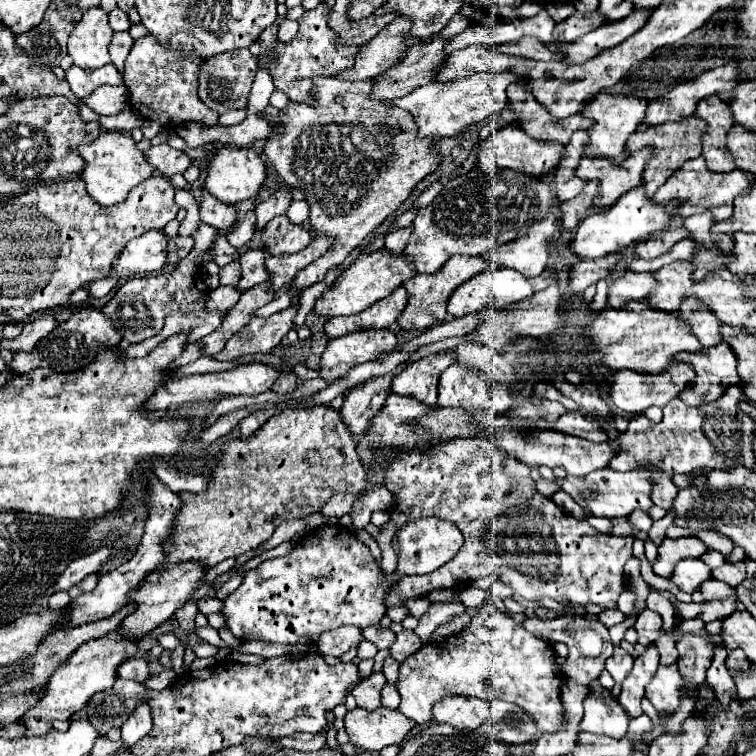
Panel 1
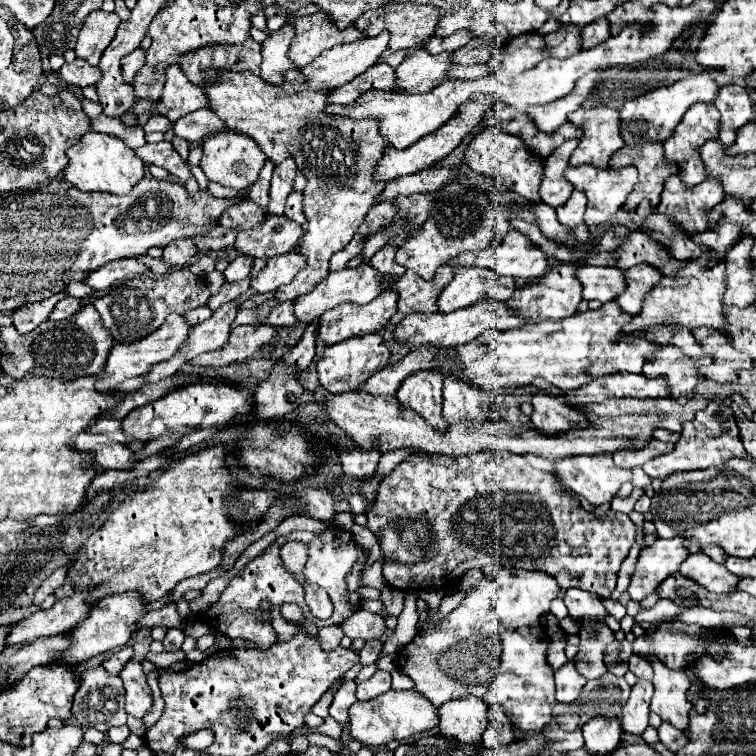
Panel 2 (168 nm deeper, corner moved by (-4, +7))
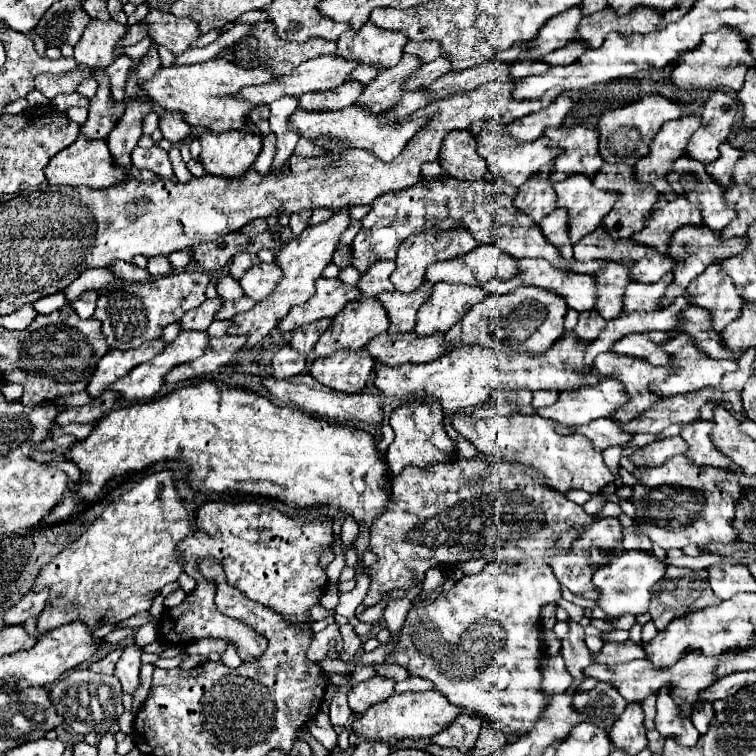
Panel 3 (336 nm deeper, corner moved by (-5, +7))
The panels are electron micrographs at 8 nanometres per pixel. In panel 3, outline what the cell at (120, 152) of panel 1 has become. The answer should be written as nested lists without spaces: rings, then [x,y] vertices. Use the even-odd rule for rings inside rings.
[[[82,134],[78,136],[78,140],[64,148],[62,152],[58,152],[58,156],[54,156],[54,160],[50,160],[50,164],[46,164],[46,180],[48,184],[64,184],[64,186],[88,186],[88,188],[110,188],[118,182],[124,182],[124,170],[118,168],[108,152],[108,146],[104,140],[96,140],[96,142],[88,142]]]

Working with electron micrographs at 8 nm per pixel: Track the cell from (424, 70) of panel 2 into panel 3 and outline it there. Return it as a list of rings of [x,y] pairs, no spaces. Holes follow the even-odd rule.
[[[404,54],[394,68],[378,72],[378,76],[364,86],[362,96],[356,100],[356,104],[364,106],[370,112],[382,112],[386,108],[392,108],[402,98],[400,86],[418,66],[422,66],[422,60]]]

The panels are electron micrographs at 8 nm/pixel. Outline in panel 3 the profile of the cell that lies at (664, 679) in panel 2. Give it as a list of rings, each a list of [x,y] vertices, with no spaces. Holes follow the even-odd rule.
[[[664,686],[658,694],[656,702],[656,730],[664,738],[674,738],[682,746],[694,746],[700,738],[700,732],[694,728],[690,718],[680,718],[676,712],[676,704],[670,696],[670,688]]]

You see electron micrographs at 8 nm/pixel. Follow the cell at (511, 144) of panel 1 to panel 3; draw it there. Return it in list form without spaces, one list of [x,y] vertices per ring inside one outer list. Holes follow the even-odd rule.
[[[454,130],[444,138],[438,156],[440,166],[458,180],[480,180],[486,176],[486,164],[476,152],[476,138],[468,130]]]

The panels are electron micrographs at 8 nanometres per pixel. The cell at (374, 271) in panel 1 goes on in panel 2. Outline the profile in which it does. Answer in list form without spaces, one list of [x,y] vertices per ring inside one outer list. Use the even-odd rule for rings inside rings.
[[[361,264],[357,268],[345,268],[345,270],[339,270],[339,272],[331,272],[327,276],[327,280],[323,280],[321,284],[317,284],[317,288],[313,288],[311,292],[307,292],[305,296],[299,296],[295,300],[295,306],[293,306],[293,312],[295,316],[305,322],[305,324],[311,324],[313,320],[319,320],[323,312],[339,306],[339,304],[345,304],[345,302],[353,302],[353,304],[367,304],[371,302],[375,296],[379,296],[385,288],[389,290],[397,280],[385,280],[385,276],[381,276],[371,264]]]

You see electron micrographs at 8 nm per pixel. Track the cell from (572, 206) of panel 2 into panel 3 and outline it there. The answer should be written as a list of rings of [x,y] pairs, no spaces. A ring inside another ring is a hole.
[[[556,208],[554,212],[550,212],[550,216],[544,216],[542,222],[538,224],[540,230],[542,230],[542,234],[544,234],[544,238],[546,238],[552,246],[556,246],[556,248],[560,248],[560,250],[570,244],[566,218],[568,218],[568,216],[566,216],[566,210]]]

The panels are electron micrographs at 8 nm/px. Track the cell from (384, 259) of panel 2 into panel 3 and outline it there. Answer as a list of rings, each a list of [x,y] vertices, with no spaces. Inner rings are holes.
[[[382,260],[374,266],[370,266],[370,270],[358,280],[356,288],[360,290],[360,298],[372,298],[380,292],[386,292],[386,290],[394,290],[394,286],[390,284],[390,274],[394,270],[394,262],[392,260]]]

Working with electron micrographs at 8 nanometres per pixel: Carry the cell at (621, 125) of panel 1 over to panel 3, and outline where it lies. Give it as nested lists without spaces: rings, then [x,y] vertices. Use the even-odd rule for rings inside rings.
[[[556,128],[546,130],[544,136],[550,140],[550,146],[562,150],[556,164],[568,174],[584,174],[592,178],[604,162],[598,154],[598,134],[594,128]]]

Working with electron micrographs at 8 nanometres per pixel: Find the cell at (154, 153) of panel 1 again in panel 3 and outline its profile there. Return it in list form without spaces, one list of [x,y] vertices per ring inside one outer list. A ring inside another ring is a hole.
[[[136,146],[132,152],[132,166],[138,170],[152,170],[154,174],[162,178],[172,178],[172,164],[168,160],[168,152],[162,150],[160,146],[152,148],[140,148]]]

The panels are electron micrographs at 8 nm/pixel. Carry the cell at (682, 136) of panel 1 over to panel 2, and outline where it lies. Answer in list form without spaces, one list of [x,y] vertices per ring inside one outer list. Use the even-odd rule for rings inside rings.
[[[645,140],[645,144],[633,144],[633,146],[623,146],[619,152],[613,154],[609,166],[621,168],[633,164],[639,170],[639,182],[637,188],[627,196],[625,206],[633,210],[643,198],[649,198],[653,206],[659,204],[659,194],[663,192],[663,184],[667,176],[679,172],[677,164],[665,162],[665,150],[663,142],[651,142]]]

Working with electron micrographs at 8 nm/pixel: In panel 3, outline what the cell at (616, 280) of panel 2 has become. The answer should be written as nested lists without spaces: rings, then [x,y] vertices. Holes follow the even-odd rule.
[[[522,260],[520,262],[520,268],[518,268],[518,274],[510,280],[500,280],[500,278],[492,278],[488,280],[486,284],[482,284],[482,288],[488,292],[488,294],[506,294],[518,286],[536,286],[536,288],[546,288],[550,292],[554,292],[556,296],[562,296],[568,304],[568,308],[576,310],[576,312],[584,312],[584,310],[590,310],[594,306],[594,298],[596,298],[596,282],[590,274],[578,274],[578,272],[572,272],[572,270],[564,270],[564,268],[554,268],[552,264],[548,264],[546,260]]]

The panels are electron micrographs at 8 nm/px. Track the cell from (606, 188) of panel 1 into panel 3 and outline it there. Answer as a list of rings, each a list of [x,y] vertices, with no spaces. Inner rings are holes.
[[[580,174],[556,182],[554,190],[558,196],[558,208],[568,212],[568,236],[572,244],[590,234],[620,198],[614,192],[594,188],[594,184]]]

